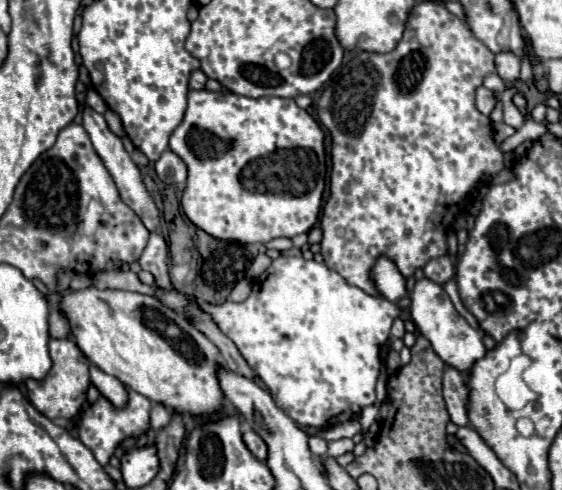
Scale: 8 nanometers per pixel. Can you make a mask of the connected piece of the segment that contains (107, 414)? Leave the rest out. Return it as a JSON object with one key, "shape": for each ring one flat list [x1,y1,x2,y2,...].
{"shape":[[126,386,126,392,128,392,128,404,124,408,116,408,106,396,98,396,98,400,84,410,82,414,82,420,80,420,80,426,78,426,78,438,82,440,84,446,88,446,94,454,94,458,106,466,108,460,114,456,116,448,126,440,126,438,138,438,142,434,146,434,150,430,150,406,152,402,142,396,142,394,136,394,132,388]]}

